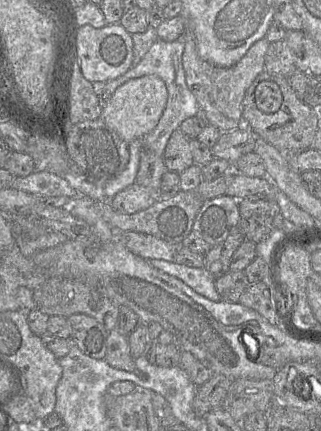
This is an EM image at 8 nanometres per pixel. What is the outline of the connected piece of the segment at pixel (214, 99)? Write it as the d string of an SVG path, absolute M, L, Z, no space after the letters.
M185 28L182 40L184 45L182 66L186 84L211 125L217 127L221 132L232 131L243 126L242 100L255 78L265 70L265 54L270 44L269 41L265 37L261 38L252 44L236 64L230 67L220 67L199 56L194 35L189 29Z

